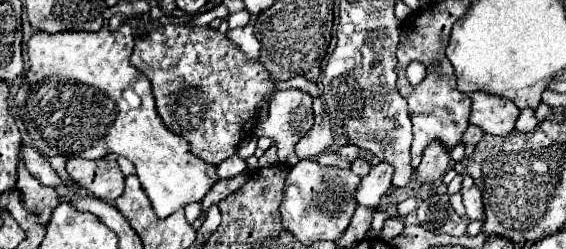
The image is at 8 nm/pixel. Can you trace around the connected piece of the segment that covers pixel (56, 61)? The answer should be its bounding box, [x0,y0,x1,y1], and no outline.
[16,23,218,219]

